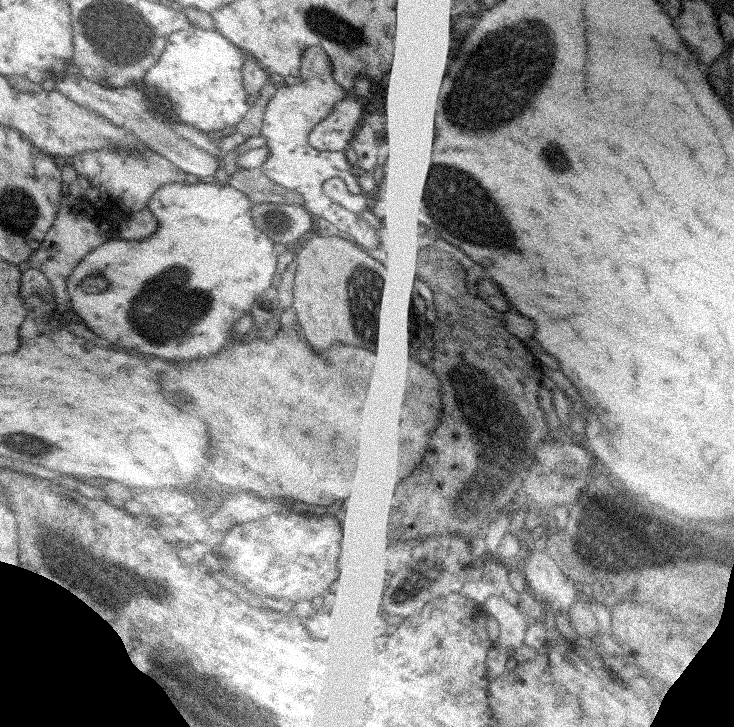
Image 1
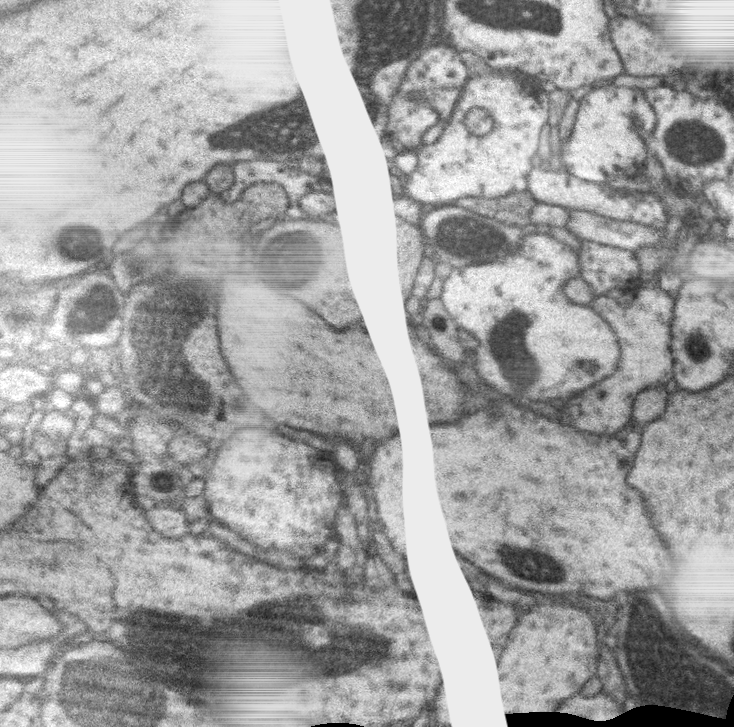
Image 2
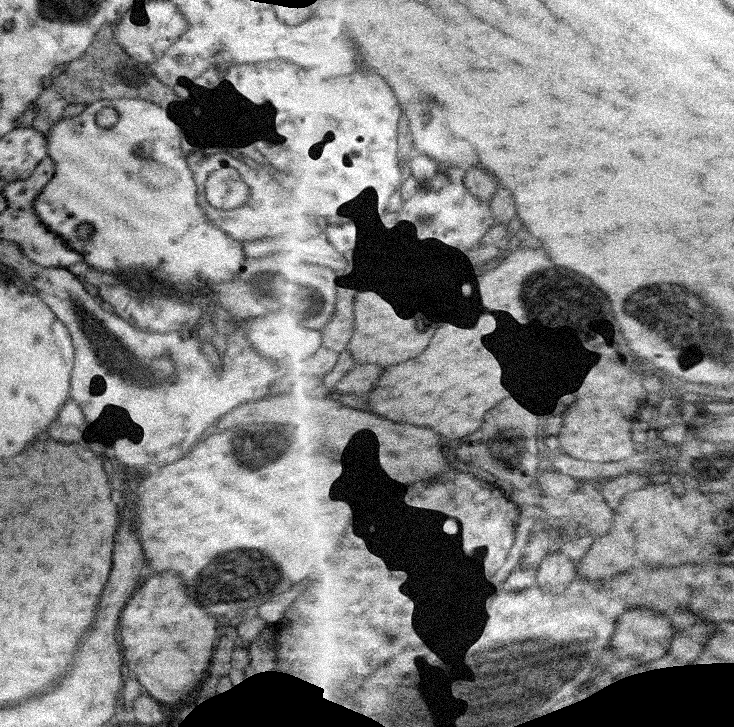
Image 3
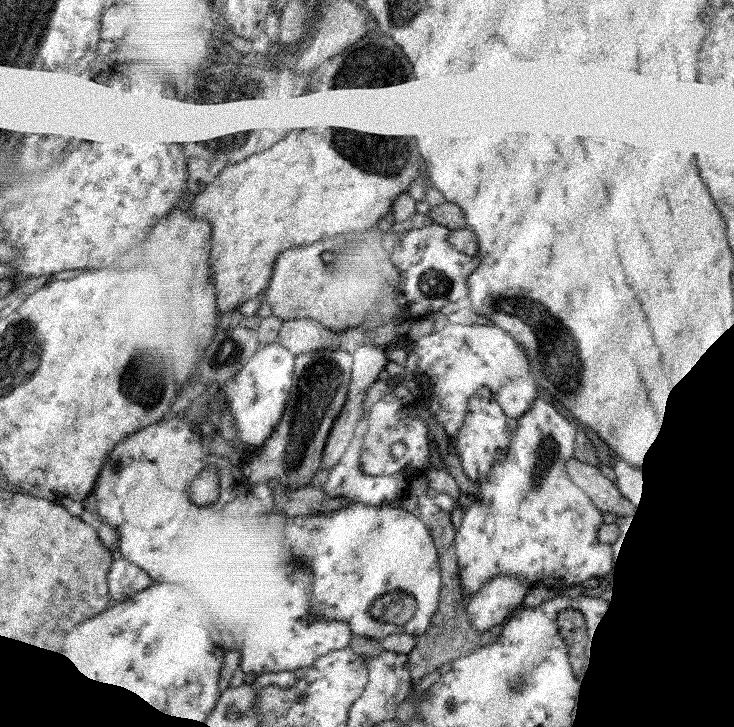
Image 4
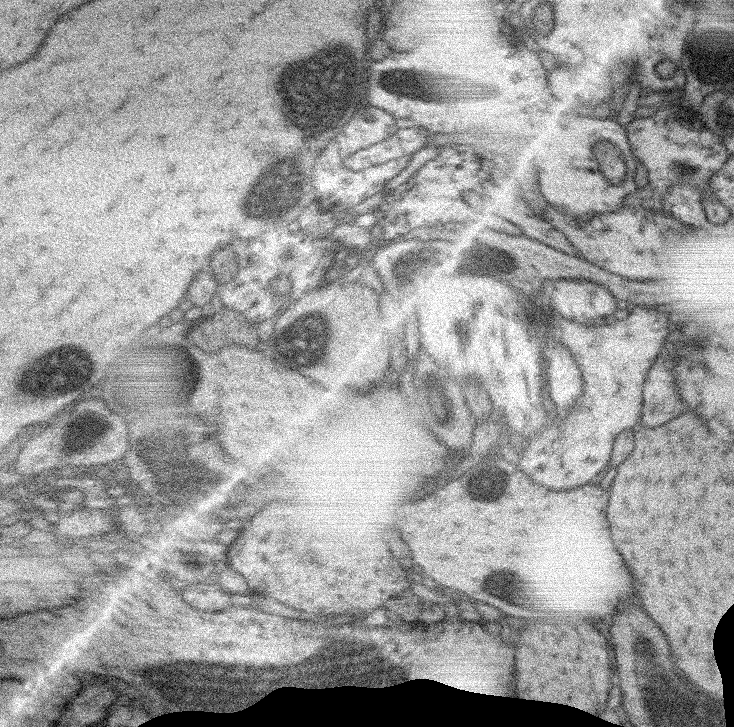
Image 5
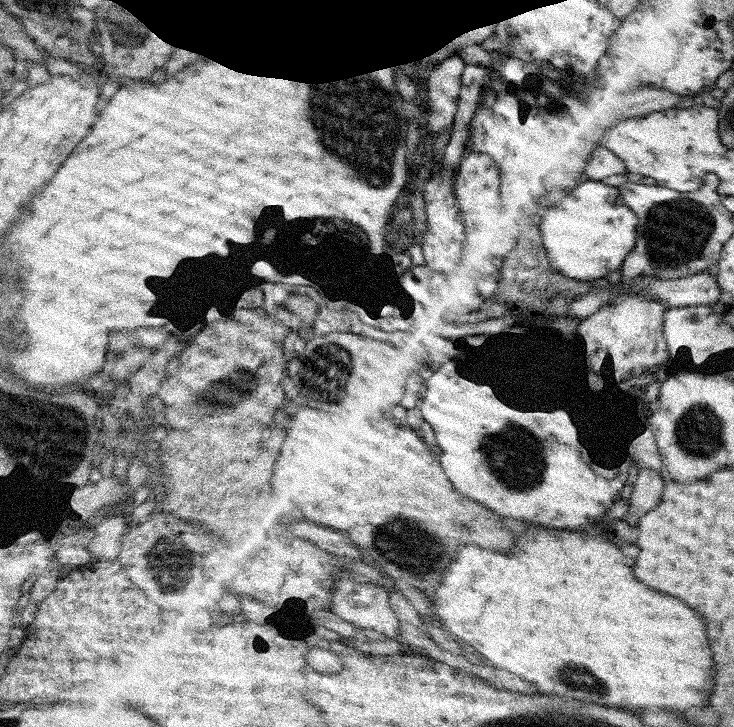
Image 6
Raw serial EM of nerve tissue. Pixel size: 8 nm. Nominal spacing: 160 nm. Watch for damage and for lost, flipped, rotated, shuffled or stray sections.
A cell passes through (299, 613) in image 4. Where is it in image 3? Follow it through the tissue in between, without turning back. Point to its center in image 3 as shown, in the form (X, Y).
(17, 223)

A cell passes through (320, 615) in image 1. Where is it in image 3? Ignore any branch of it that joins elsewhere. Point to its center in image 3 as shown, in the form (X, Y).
(553, 574)

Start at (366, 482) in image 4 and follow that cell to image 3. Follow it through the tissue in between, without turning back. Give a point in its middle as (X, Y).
(273, 208)

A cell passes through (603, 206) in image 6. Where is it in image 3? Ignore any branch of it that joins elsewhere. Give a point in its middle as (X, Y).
(128, 181)

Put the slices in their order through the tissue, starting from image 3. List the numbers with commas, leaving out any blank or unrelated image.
3, 4, 5, 2, 1, 6

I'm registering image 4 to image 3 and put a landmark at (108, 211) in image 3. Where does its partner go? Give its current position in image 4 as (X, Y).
(318, 571)

